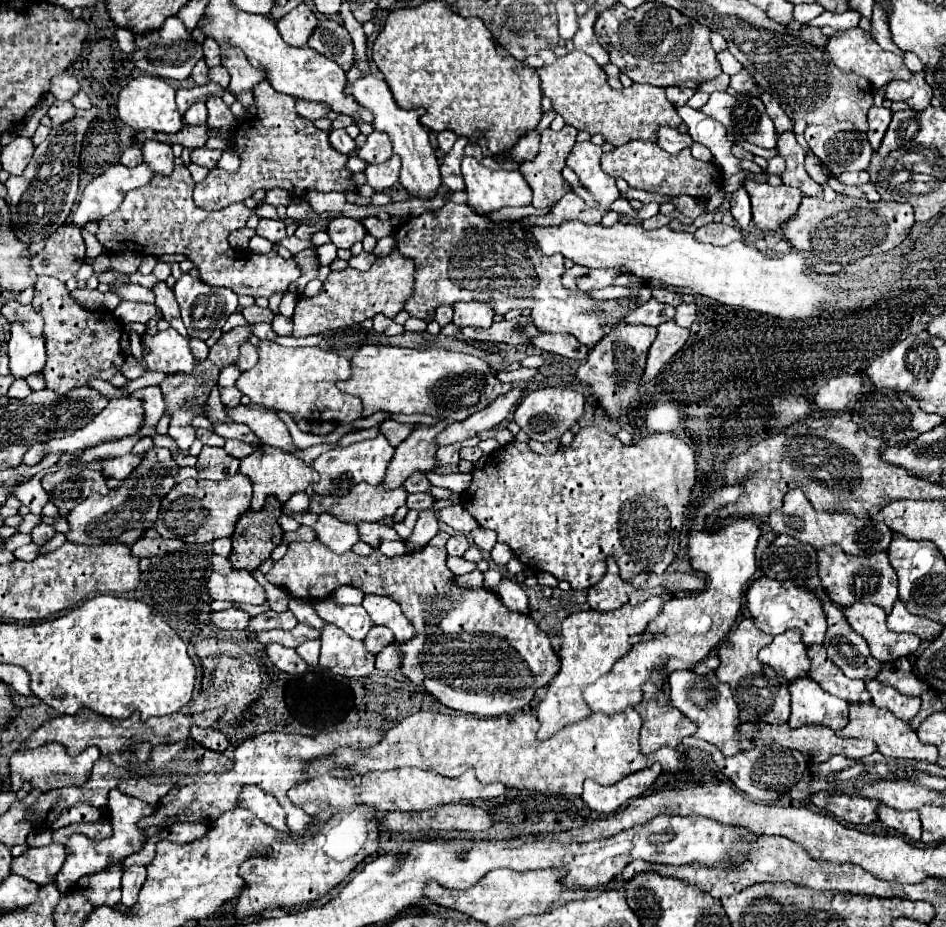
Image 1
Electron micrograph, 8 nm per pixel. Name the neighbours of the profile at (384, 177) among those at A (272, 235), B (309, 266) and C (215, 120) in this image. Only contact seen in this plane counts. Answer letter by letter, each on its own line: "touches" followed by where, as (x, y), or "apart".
A: apart
B: apart
C: apart

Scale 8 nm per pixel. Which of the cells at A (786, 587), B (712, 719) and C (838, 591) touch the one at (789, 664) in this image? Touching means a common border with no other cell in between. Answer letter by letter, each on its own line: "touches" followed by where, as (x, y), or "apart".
A: touches (793, 628)
B: apart
C: apart

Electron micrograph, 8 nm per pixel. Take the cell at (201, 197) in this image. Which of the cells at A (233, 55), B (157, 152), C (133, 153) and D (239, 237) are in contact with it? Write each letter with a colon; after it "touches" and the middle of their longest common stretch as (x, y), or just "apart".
A: touches (257, 84)
B: apart
C: apart
D: apart

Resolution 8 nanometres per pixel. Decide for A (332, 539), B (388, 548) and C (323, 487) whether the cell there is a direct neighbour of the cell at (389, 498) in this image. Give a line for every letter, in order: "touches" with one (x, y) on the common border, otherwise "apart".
A: touches (337, 518)
B: apart
C: touches (349, 491)

